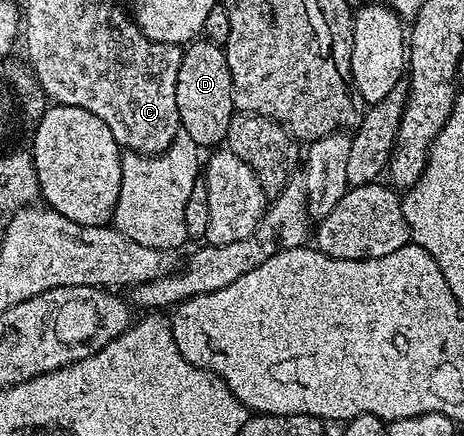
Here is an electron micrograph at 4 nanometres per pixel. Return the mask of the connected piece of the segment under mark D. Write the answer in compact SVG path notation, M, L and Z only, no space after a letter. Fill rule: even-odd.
M195 40L183 49L180 76L176 76L176 108L180 130L187 133L199 148L214 148L225 143L228 124L236 111L232 76L228 72L228 60L223 47L214 42Z

